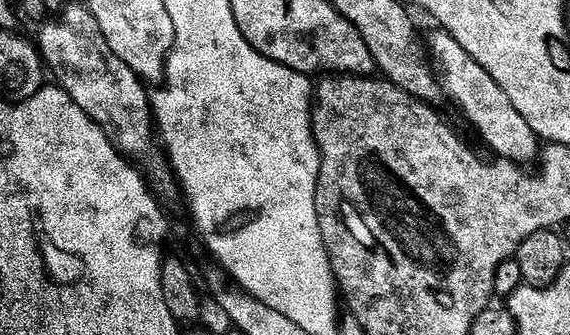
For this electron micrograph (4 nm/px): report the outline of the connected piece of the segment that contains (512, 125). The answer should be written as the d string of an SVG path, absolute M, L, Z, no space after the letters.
M435 30L427 38L427 46L432 61L437 65L444 93L455 100L468 120L478 128L484 140L497 152L495 154L518 164L525 163L525 160L534 155L536 157L539 152L537 135L490 72L477 63L447 32Z

